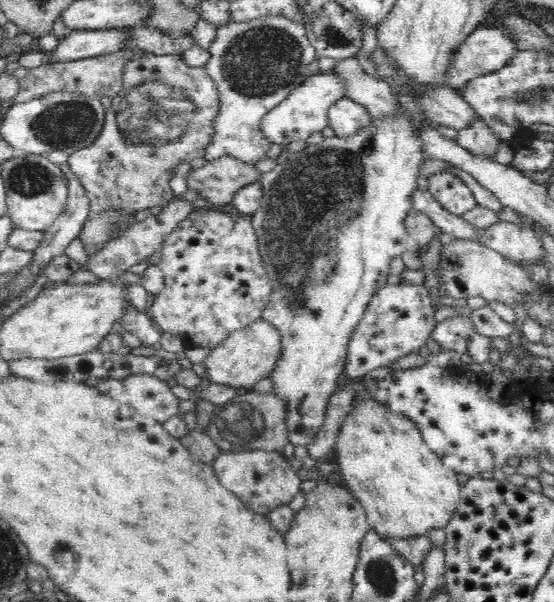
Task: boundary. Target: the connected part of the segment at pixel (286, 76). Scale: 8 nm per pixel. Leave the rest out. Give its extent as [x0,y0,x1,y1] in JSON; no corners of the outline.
[201,16,318,164]

